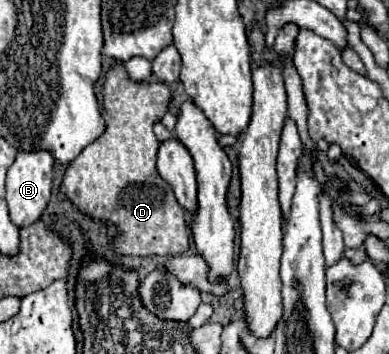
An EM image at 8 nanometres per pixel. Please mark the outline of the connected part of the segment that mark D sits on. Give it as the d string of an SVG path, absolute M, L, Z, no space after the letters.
M115 61L105 75L101 93L101 113L107 125L105 133L87 145L71 165L67 165L61 193L65 193L81 213L119 229L119 237L111 243L113 251L119 255L145 257L185 253L191 241L185 223L185 209L177 203L171 185L167 185L155 169L159 141L153 133L153 123L167 111L171 99L169 87L159 81L131 81L125 63Z

